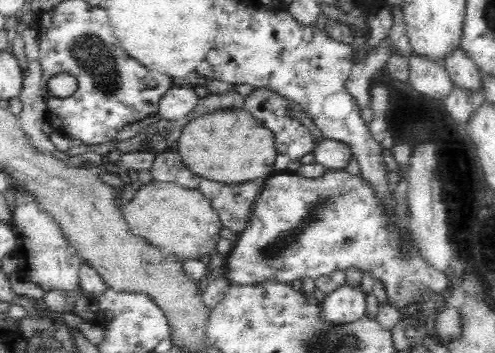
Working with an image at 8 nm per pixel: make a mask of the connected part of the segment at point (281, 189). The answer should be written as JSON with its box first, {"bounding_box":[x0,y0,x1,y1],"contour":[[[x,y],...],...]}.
{"bounding_box":[224,170,451,308],"contour":[[[326,170],[317,178],[305,178],[295,172],[276,172],[266,179],[254,202],[248,225],[238,233],[239,240],[228,253],[224,265],[224,278],[230,285],[243,286],[248,283],[275,279],[292,283],[295,280],[329,276],[335,270],[347,270],[347,267],[361,267],[365,274],[372,275],[374,281],[383,283],[387,300],[397,308],[417,303],[419,292],[430,288],[434,292],[448,294],[451,291],[451,278],[436,272],[419,257],[416,250],[409,255],[401,251],[396,242],[389,219],[381,204],[376,200],[372,188],[360,177],[344,170]]]}

